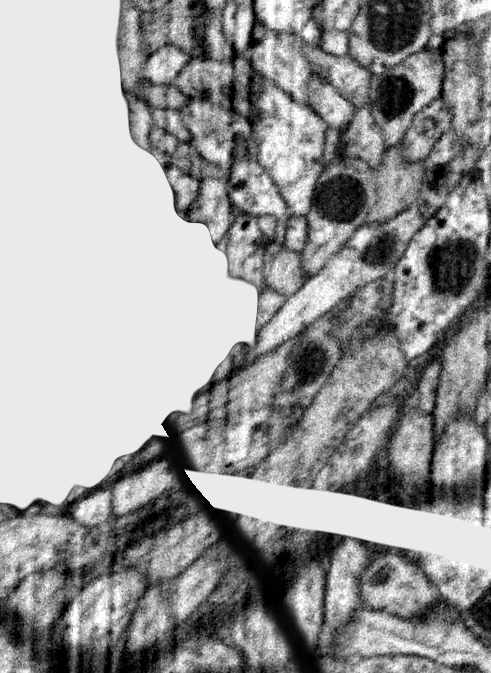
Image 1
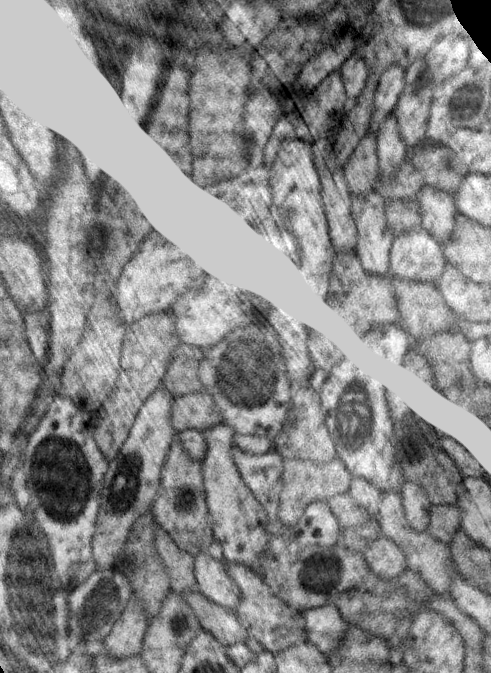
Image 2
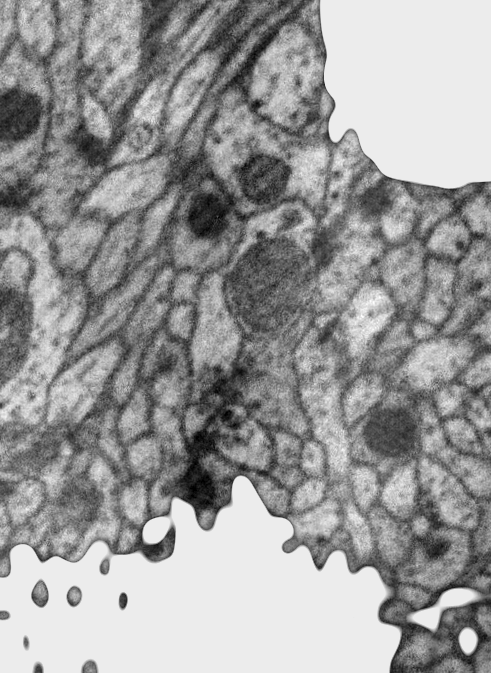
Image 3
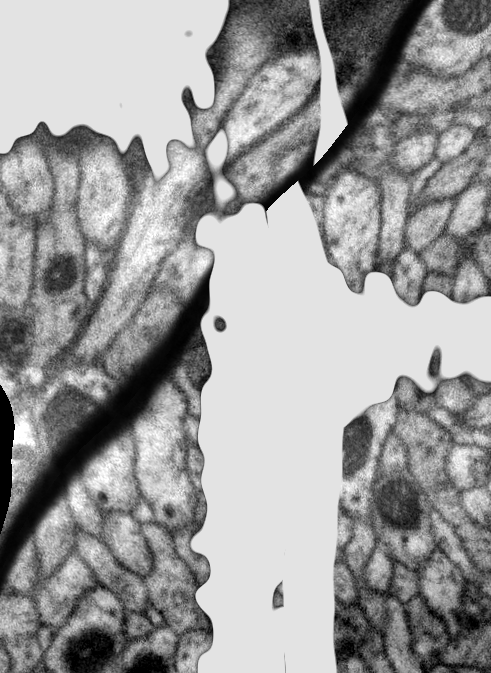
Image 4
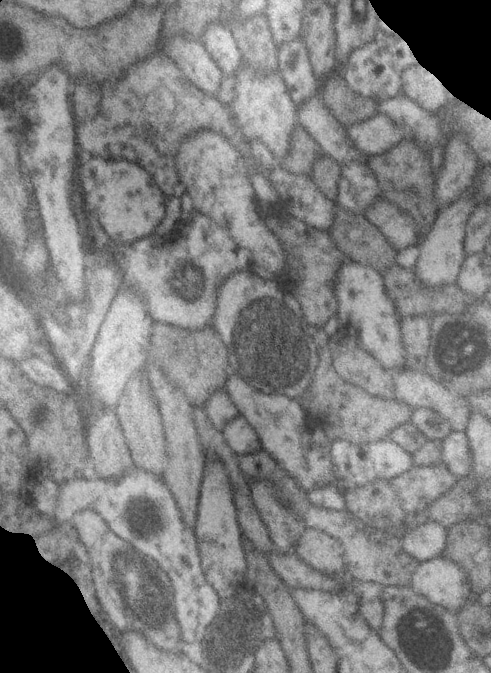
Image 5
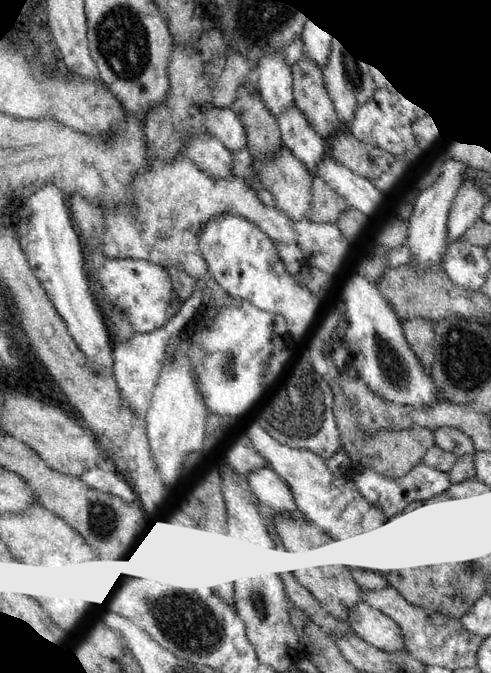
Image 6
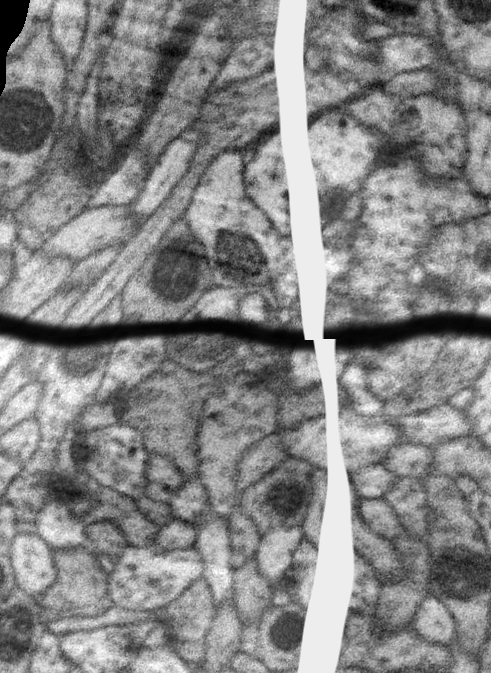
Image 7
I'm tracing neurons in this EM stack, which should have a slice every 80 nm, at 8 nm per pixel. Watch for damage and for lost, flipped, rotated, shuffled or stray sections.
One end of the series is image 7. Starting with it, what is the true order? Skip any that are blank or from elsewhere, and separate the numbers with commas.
7, 3, 5, 6, 4, 2, 1

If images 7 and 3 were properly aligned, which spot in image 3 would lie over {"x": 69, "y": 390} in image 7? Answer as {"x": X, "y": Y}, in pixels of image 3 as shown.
{"x": 168, "y": 394}

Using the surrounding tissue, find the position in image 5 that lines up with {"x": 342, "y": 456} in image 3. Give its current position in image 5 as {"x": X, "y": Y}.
{"x": 446, "y": 400}

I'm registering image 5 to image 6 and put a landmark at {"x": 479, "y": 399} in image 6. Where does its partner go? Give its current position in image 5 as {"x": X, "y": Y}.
{"x": 464, "y": 383}

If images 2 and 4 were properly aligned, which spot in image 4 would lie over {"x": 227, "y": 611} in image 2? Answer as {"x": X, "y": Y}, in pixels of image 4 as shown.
{"x": 143, "y": 580}

